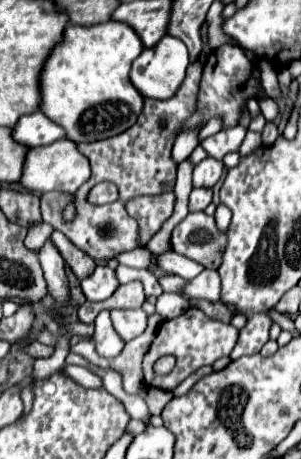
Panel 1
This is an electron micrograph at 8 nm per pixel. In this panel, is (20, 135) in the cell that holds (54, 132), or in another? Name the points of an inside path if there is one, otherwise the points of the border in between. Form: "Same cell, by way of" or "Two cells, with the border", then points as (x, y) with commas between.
Same cell, by way of (36, 120)

